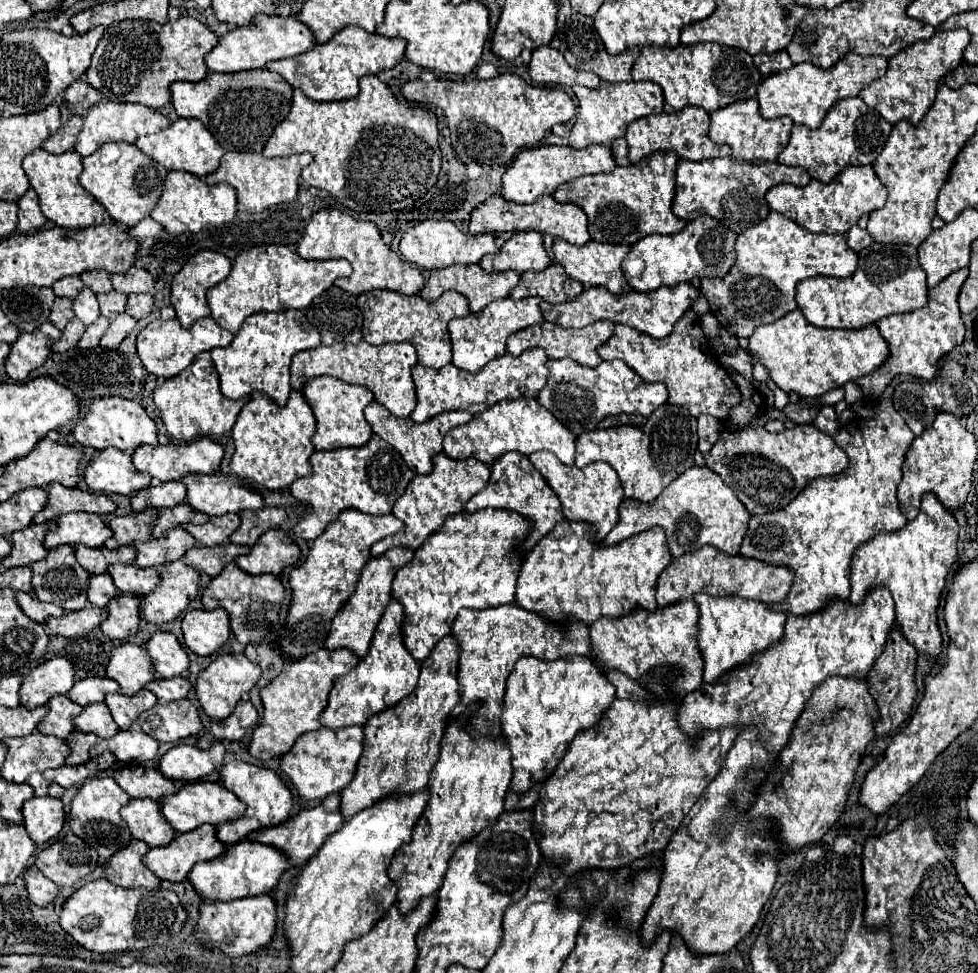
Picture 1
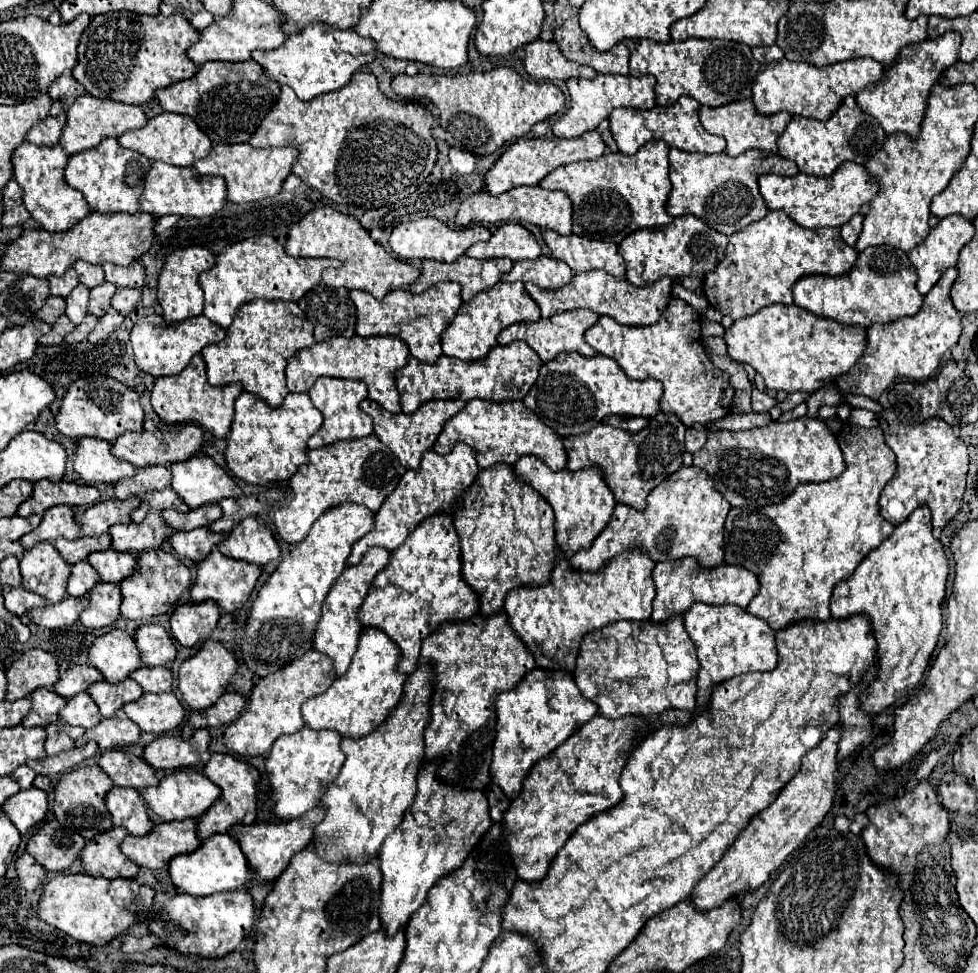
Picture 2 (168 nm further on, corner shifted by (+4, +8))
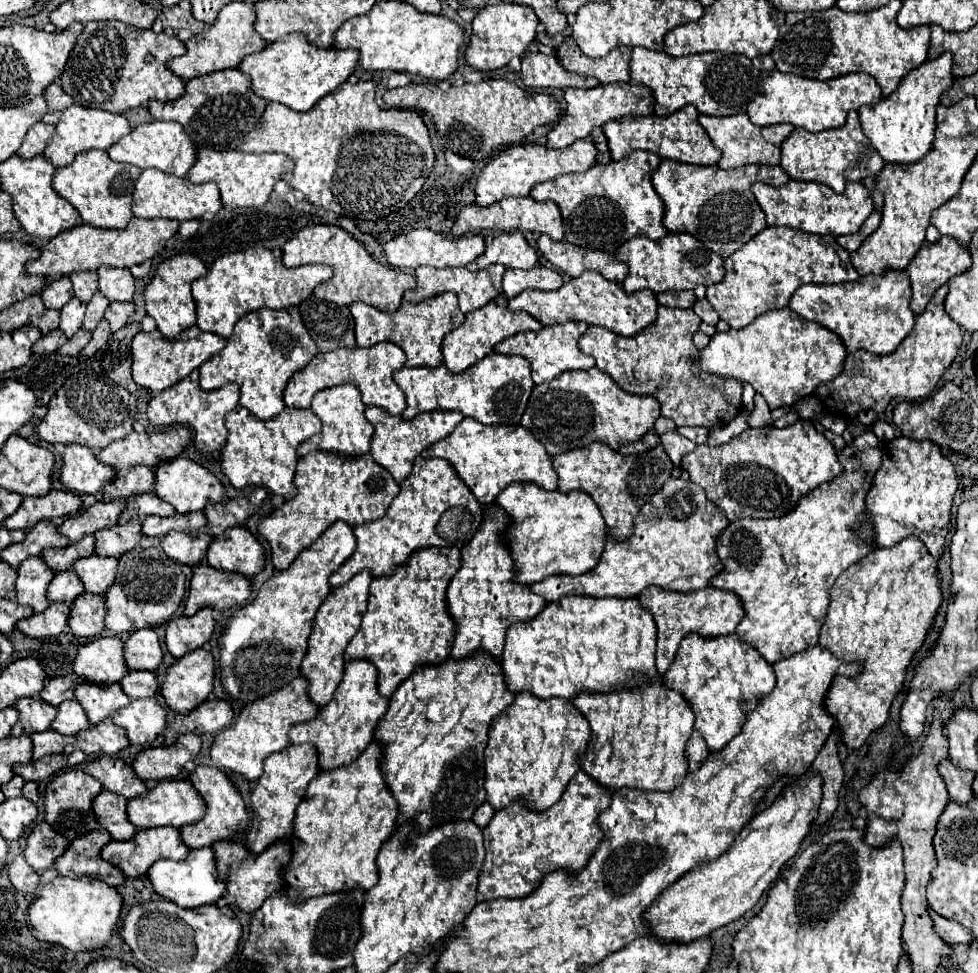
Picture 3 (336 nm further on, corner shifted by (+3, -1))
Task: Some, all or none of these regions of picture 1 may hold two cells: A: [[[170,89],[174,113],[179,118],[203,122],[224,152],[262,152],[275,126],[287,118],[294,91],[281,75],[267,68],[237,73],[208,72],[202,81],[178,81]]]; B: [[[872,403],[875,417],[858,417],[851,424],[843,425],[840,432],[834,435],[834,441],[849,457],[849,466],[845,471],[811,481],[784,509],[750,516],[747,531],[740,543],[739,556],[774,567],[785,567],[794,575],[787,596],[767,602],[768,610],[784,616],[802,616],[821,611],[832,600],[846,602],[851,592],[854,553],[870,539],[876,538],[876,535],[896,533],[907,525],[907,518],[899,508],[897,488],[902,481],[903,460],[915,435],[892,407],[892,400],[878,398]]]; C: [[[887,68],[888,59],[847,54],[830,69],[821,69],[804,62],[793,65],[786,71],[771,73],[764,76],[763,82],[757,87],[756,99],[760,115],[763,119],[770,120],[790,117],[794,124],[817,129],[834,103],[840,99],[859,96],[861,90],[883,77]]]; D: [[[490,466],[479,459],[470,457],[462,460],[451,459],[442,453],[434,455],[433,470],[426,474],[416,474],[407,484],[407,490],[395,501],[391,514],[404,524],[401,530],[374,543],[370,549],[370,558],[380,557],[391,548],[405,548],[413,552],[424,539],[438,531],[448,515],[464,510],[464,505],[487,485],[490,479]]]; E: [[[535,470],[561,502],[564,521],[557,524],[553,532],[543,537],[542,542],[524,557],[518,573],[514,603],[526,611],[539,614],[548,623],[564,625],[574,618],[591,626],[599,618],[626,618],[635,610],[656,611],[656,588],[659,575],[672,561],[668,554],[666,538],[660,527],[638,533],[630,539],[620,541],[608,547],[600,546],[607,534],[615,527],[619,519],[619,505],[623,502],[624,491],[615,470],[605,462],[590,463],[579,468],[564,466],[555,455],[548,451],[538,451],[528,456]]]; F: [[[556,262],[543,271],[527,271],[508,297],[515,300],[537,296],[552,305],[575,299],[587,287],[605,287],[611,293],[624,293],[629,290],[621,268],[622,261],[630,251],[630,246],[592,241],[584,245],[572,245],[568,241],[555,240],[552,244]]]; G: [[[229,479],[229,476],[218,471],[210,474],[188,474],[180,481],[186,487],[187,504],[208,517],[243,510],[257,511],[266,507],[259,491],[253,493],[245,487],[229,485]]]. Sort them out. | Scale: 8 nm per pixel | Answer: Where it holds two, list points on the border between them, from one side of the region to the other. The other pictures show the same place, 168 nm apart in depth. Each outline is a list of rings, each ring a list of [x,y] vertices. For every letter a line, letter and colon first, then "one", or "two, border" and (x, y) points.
A: one
B: one
C: one
D: one
E: two, border (564, 519), (588, 522), (595, 529), (594, 538), (599, 542)
F: two, border (556, 262), (570, 275), (584, 287)
G: one

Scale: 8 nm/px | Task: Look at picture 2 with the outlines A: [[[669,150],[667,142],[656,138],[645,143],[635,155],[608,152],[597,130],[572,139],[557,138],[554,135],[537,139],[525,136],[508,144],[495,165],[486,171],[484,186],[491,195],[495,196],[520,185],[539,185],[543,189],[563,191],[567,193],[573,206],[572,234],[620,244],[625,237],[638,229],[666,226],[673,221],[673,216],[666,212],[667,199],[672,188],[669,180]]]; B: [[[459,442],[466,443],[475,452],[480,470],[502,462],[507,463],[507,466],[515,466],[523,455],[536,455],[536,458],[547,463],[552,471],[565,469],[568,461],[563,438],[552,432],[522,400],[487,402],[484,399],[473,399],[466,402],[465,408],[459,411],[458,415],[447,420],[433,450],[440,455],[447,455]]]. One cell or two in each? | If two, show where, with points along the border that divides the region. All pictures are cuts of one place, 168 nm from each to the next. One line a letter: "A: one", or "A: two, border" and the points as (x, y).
A: two, border (607, 151), (597, 158), (562, 164), (552, 169), (539, 184)
B: one

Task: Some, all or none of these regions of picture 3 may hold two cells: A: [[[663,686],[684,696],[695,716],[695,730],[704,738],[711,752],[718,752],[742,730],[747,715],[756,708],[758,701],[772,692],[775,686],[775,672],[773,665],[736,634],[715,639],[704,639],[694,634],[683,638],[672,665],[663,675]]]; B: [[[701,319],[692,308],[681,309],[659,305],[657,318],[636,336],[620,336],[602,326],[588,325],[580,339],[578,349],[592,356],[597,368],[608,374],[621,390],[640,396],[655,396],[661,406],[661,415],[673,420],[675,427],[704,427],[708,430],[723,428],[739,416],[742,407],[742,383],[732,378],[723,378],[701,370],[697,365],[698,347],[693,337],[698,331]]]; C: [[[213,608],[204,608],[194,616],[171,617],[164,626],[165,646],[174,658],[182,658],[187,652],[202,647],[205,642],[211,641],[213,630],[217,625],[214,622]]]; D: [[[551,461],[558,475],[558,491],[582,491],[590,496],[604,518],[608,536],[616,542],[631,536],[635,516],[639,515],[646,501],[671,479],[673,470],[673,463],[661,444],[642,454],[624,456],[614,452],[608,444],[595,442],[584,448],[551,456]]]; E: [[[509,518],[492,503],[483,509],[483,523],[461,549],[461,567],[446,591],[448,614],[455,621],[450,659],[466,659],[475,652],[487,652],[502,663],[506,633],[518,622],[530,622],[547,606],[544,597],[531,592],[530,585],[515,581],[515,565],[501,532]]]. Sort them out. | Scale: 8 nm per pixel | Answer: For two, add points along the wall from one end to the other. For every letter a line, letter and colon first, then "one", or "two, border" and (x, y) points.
A: one
B: one
C: one
D: one
E: one

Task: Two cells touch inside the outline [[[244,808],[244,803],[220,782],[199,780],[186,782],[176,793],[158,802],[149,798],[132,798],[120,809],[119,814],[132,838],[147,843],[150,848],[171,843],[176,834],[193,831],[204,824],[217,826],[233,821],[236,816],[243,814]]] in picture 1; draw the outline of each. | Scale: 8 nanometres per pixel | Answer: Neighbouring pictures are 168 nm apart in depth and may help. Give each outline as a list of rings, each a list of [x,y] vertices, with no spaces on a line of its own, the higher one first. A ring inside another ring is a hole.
[[[202,780],[186,782],[176,793],[167,795],[158,803],[162,817],[176,834],[193,831],[204,824],[217,826],[226,821],[233,821],[236,816],[243,814],[245,808],[244,803],[220,782]]]
[[[132,798],[120,809],[119,814],[132,838],[147,843],[149,848],[171,843],[176,836],[175,830],[162,817],[159,803],[154,799]]]

